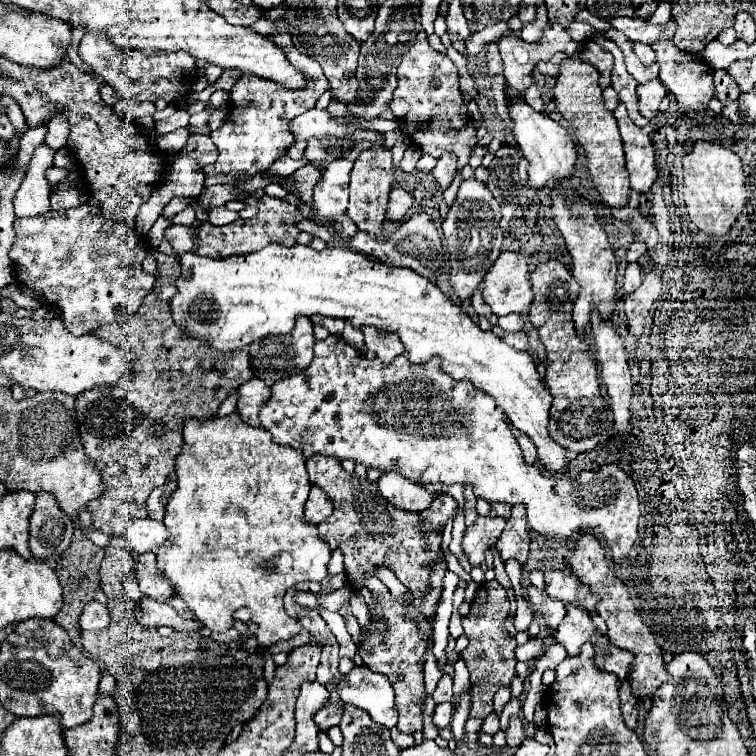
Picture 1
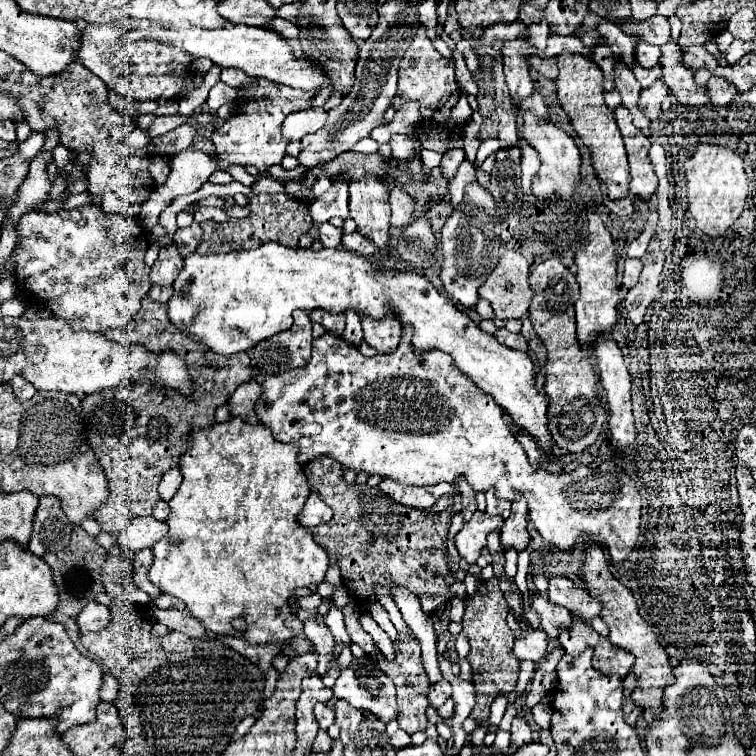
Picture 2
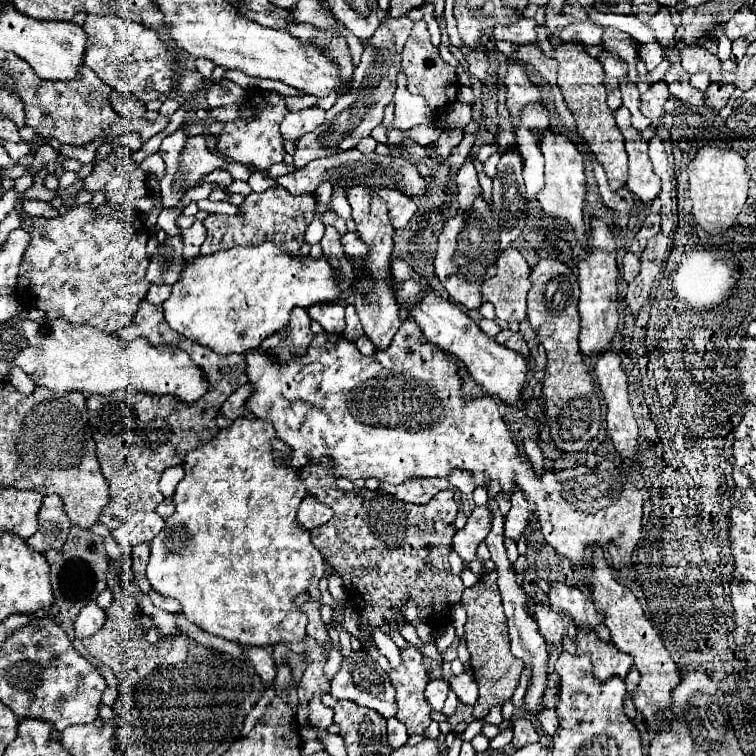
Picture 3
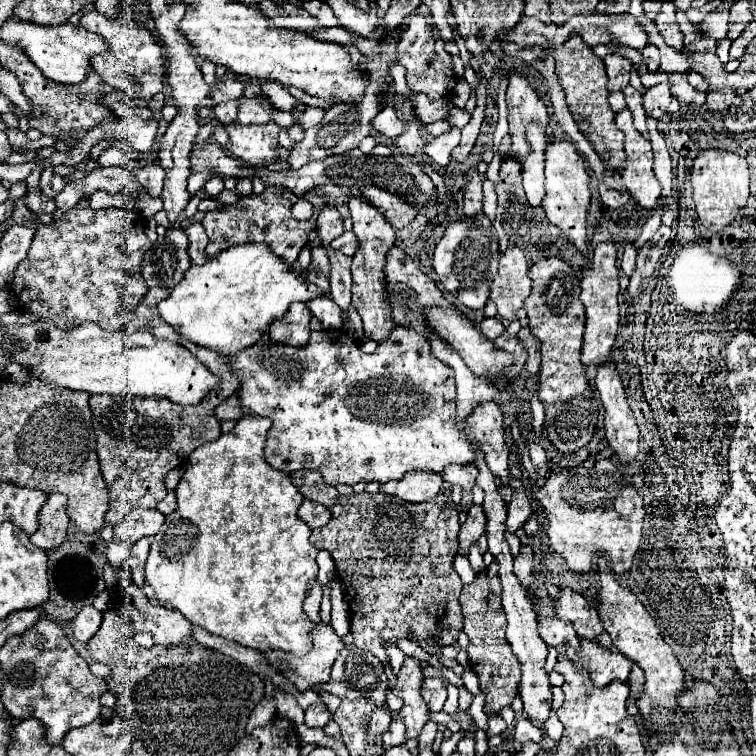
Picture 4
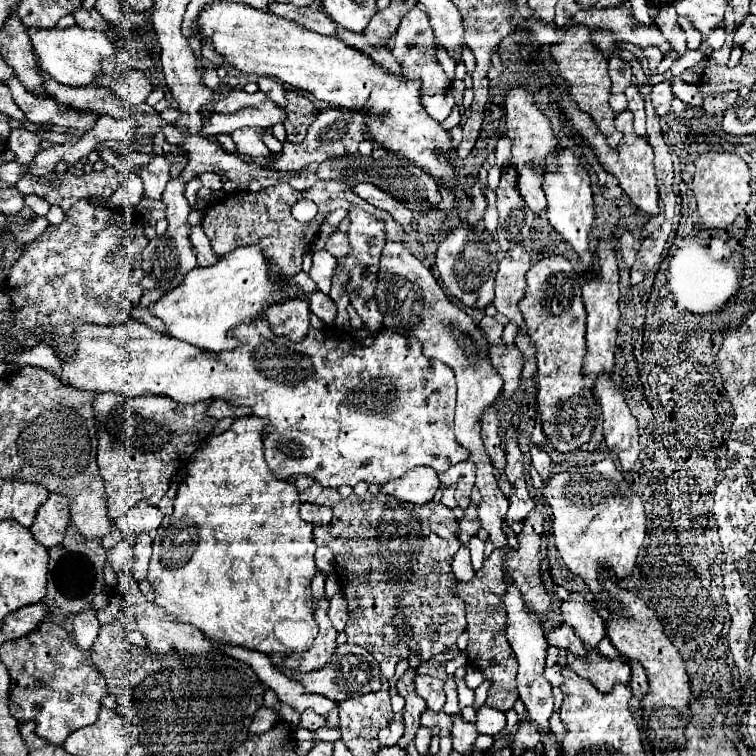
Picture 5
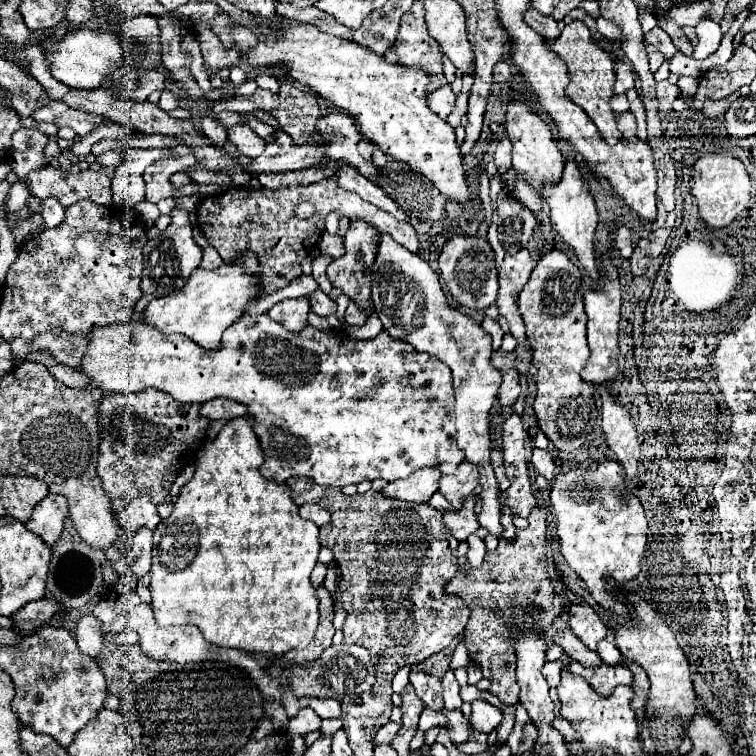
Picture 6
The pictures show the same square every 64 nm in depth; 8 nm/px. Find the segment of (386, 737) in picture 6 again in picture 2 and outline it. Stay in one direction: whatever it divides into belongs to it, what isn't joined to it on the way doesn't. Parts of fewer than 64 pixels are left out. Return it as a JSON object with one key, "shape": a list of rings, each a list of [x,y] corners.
{"shape":[[[390,722],[390,724],[388,724],[388,736],[390,736],[390,744],[392,744],[396,750],[412,744],[412,738],[410,738],[404,730],[400,730],[400,726],[398,726],[396,722]]]}

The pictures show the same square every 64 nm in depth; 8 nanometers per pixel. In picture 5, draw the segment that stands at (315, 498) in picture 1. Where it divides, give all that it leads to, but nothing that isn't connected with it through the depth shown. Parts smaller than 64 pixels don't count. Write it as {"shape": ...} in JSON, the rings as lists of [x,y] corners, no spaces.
{"shape":[[[302,504],[300,518],[314,526],[326,526],[332,520],[332,510],[326,506],[318,506],[318,504]]]}

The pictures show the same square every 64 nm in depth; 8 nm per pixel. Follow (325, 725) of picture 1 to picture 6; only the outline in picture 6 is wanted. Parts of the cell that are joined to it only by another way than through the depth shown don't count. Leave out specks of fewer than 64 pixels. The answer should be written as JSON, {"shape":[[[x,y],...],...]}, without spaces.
{"shape":[[[302,708],[294,718],[290,718],[288,732],[290,732],[290,734],[304,736],[304,734],[308,734],[308,732],[320,730],[320,722],[322,722],[322,718],[320,718],[312,708]]]}

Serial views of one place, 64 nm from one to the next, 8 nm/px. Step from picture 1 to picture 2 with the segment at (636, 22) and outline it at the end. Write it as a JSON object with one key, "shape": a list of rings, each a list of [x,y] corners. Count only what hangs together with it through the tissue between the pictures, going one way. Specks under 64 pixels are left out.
{"shape":[[[652,16],[650,20],[634,20],[634,18],[624,18],[618,20],[620,30],[630,36],[638,36],[640,40],[648,44],[662,46],[664,42],[670,40],[670,24],[664,16]]]}

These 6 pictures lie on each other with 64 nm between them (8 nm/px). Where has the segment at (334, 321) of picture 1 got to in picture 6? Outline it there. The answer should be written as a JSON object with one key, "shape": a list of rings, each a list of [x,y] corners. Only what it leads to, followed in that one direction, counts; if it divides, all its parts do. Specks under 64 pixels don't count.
{"shape":[[[314,290],[310,296],[310,306],[312,306],[312,312],[316,312],[318,316],[332,316],[336,312],[336,304],[330,296],[326,296],[322,290]]]}

